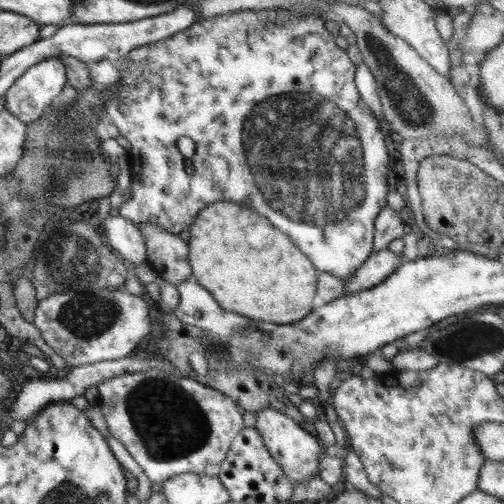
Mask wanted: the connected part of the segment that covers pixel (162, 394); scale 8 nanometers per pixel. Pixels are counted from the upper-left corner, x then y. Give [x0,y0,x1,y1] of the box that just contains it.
[97,369,244,484]

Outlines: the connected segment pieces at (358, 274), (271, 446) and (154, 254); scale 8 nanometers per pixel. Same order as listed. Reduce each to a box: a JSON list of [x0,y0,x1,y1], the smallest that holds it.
[[345,250,402,293],[254,409,325,481],[138,223,192,286]]

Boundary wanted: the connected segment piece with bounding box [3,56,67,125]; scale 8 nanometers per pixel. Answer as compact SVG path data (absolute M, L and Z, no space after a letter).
M55 56L31 66L6 91L3 108L27 125L41 117L46 107L62 92L67 76Z

